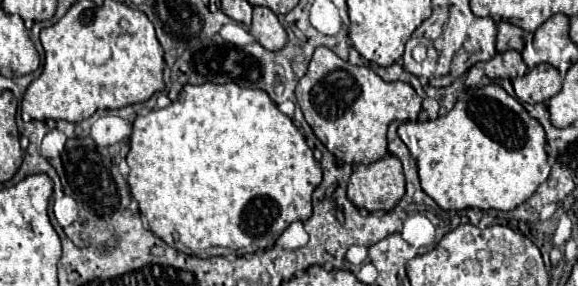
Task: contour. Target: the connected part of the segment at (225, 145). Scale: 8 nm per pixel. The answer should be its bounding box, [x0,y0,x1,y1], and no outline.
[126,83,322,257]

